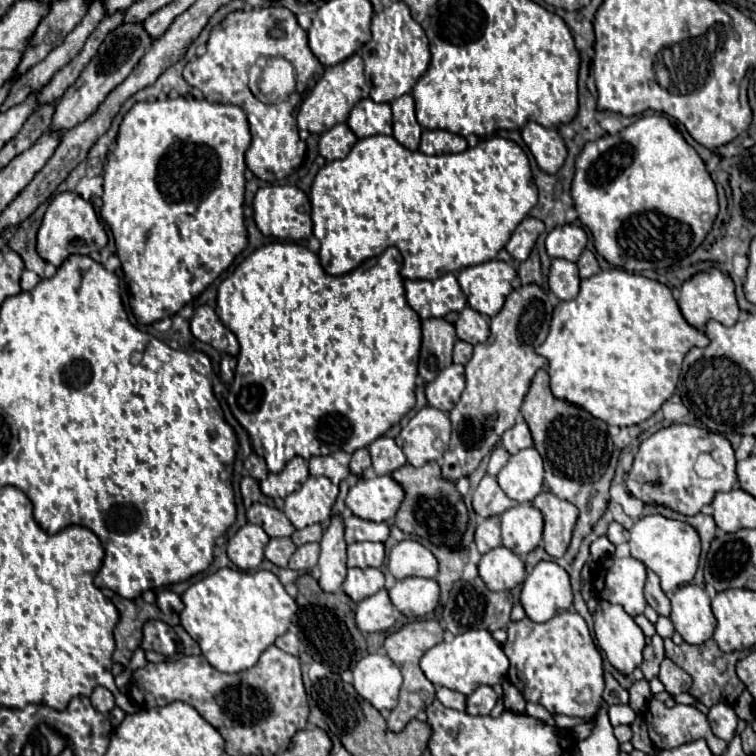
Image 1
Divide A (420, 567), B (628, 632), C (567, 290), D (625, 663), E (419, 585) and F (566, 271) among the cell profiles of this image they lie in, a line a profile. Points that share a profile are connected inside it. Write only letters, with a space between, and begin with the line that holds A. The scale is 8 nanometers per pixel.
A
B D
C F
E

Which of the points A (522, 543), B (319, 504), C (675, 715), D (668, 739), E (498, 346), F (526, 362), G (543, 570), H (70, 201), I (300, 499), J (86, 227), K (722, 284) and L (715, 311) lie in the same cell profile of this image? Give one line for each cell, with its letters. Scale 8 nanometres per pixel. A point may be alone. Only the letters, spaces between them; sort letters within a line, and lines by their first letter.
A
B I
C D
E F
G
H J
K L

